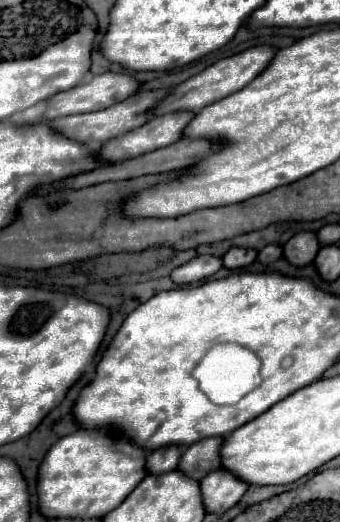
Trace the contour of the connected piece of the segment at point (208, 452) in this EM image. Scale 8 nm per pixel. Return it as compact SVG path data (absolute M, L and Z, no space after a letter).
M205 438L185 448L177 470L181 470L193 480L201 480L205 474L221 468L221 458L219 458L221 442L223 438Z

